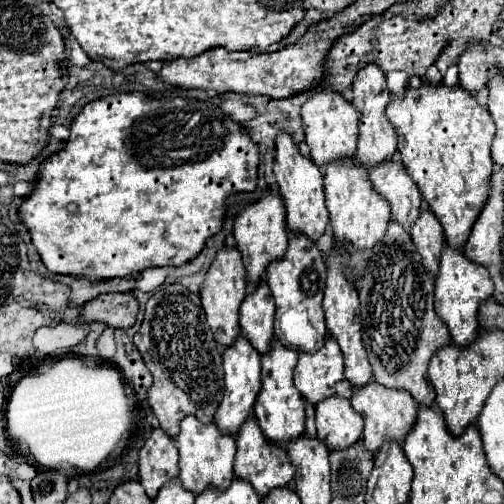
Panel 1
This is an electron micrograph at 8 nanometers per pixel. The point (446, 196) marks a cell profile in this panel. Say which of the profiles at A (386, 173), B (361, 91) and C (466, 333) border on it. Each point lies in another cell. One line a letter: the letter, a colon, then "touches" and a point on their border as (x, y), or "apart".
A: touches (410, 177)
B: touches (392, 125)
C: touches (454, 248)

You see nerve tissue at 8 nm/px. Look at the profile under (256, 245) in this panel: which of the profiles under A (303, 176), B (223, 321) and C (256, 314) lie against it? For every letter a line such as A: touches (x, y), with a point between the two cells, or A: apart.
A: touches (284, 214)
B: touches (244, 266)
C: touches (257, 284)

